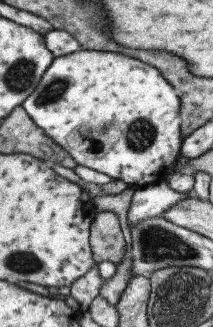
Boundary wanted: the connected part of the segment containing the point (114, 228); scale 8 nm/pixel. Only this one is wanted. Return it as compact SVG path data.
M112 211L97 212L90 224L90 247L94 262L108 260L117 266L125 256L125 236L119 216Z

